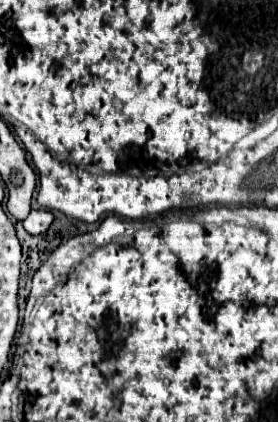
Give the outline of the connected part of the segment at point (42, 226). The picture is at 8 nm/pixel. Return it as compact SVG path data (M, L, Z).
M40 208L40 210L32 210L22 224L24 224L26 232L30 232L30 234L44 234L48 230L48 226L52 224L52 220L54 220L52 214L48 210Z

